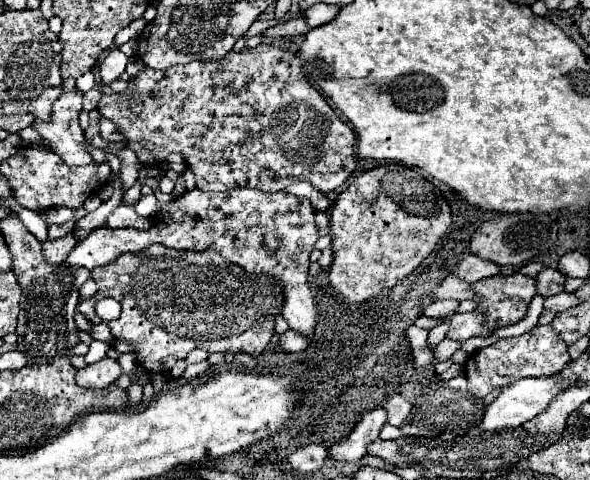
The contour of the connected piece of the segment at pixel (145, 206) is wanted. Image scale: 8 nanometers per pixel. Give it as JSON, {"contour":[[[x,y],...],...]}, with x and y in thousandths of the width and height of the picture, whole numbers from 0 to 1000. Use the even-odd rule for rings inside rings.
{"contour":[[[256,402],[256,406],[249,406],[249,410],[239,410],[239,419],[229,427],[232,448],[256,452],[256,444],[263,444],[263,423],[266,423],[266,415],[263,415],[263,406],[259,406],[259,402]]]}

